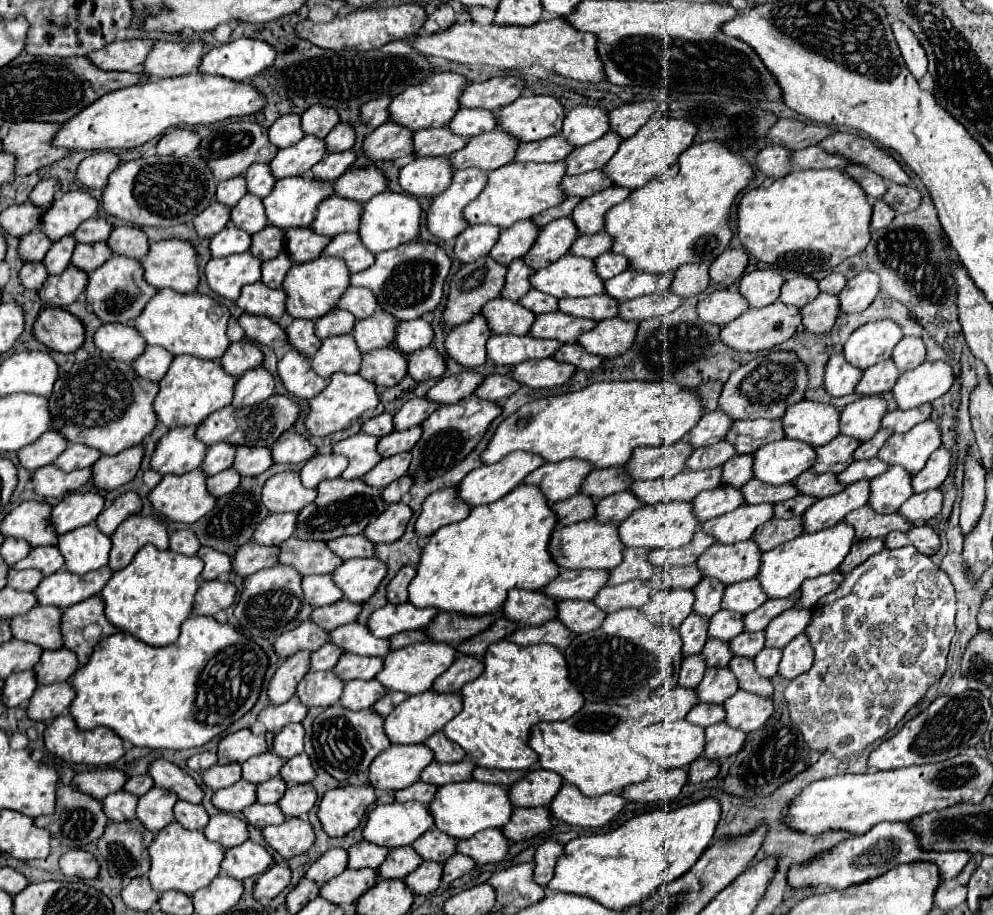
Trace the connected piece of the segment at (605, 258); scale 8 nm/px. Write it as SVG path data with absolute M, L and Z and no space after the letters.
M603 253L593 263L595 263L595 271L601 279L611 279L617 273L627 269L627 261L623 259L623 255L613 255L613 253Z

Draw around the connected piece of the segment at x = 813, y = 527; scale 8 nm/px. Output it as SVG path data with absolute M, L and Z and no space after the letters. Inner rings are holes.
M863 479L853 485L847 485L841 493L833 497L823 497L815 501L801 517L803 531L815 533L837 525L847 513L863 507L867 503L867 495L869 495L869 481Z

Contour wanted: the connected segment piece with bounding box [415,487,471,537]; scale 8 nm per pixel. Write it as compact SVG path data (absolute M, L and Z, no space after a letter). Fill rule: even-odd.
M455 487L435 491L423 503L421 515L415 523L415 533L421 537L431 537L437 529L465 519L469 511L471 509L457 497Z

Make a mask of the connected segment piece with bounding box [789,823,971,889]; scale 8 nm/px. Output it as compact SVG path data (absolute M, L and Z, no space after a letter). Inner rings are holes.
M879 823L865 835L855 835L855 837L847 839L845 843L839 843L837 847L833 847L829 853L819 855L813 863L791 867L789 883L793 887L831 885L833 889L847 889L853 883L863 883L867 879L875 879L901 863L925 861L925 859L935 861L939 865L941 879L953 879L961 873L961 869L967 865L971 855L969 855L969 851L945 851L945 853L923 851L919 845L919 837L913 831L911 823Z

